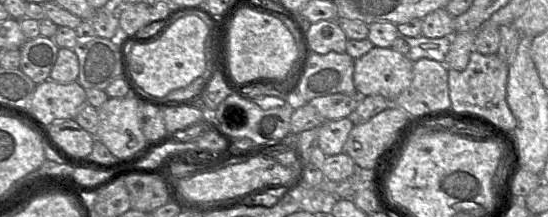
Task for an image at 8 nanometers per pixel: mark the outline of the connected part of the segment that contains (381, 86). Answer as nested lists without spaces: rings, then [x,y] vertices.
[[[373,47],[355,60],[353,82],[360,97],[381,95],[391,101],[411,83],[413,62],[392,48]]]

